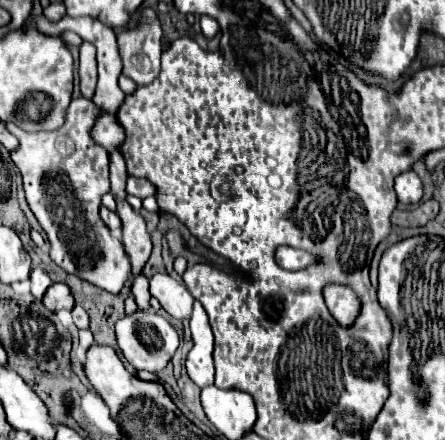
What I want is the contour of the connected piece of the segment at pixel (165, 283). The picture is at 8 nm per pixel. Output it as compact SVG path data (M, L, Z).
M154 274L150 278L150 296L158 298L162 308L170 316L174 316L178 320L190 318L194 298L186 290L186 286L176 282L170 274Z

